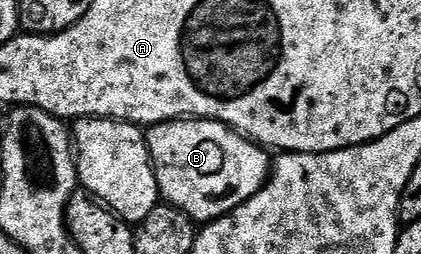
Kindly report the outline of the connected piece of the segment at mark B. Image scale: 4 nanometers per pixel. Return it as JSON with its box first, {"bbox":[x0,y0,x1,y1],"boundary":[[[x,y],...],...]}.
{"bbox":[147,119,270,223],"boundary":[[[177,119],[175,121],[164,121],[160,125],[153,125],[147,130],[148,154],[152,156],[152,166],[156,172],[158,179],[158,187],[160,188],[160,196],[169,205],[173,205],[176,209],[182,210],[187,217],[191,217],[197,223],[207,223],[216,221],[220,217],[227,217],[229,213],[233,213],[246,199],[250,199],[260,188],[267,182],[270,176],[270,157],[267,152],[256,142],[243,137],[241,133],[237,133],[235,129],[229,125],[223,125],[220,121],[206,121],[203,119]]]}

